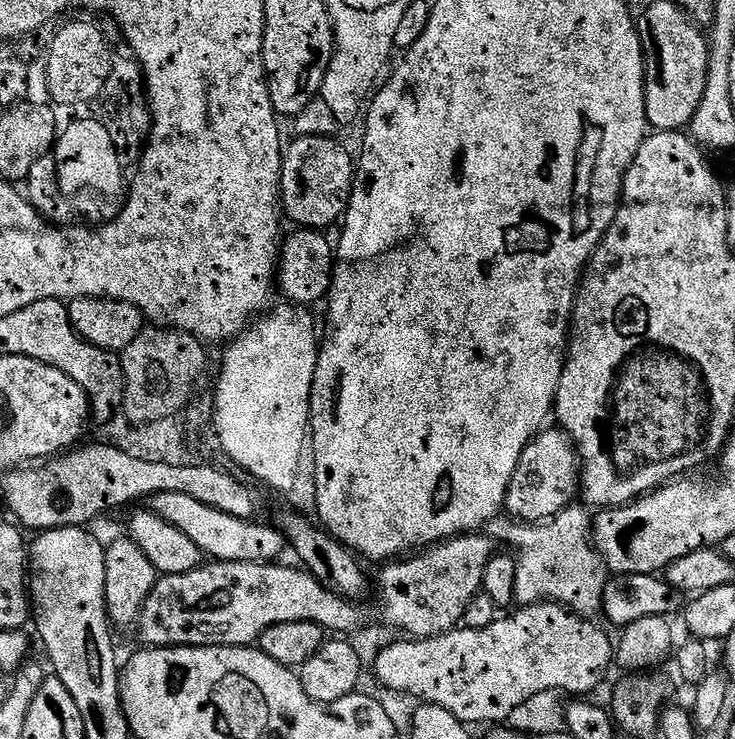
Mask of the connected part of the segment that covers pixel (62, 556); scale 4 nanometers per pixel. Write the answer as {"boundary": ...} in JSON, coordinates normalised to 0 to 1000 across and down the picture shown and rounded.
{"boundary":[[[87,710],[84,713],[59,716],[53,719],[44,736],[39,737],[39,773],[38,802],[41,808],[41,831],[44,835],[44,847],[48,847],[49,855],[60,874],[60,880],[68,893],[65,894],[69,908],[73,911],[75,919],[79,919],[90,928],[90,934],[103,936],[103,931],[114,931],[114,926],[120,926],[120,931],[131,931],[131,926],[136,926],[136,931],[141,931],[141,936],[163,936],[162,928],[162,905],[158,904],[158,885],[152,871],[152,843],[147,835],[144,825],[144,760],[143,737],[122,720],[121,716],[107,710]]]}

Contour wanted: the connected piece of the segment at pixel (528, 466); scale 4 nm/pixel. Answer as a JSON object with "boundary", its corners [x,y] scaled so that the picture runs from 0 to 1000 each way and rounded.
{"boundary":[[[736,583],[714,606],[697,651],[691,654],[690,691],[709,698],[713,706],[740,706],[756,701],[762,691],[786,671],[786,618],[784,604],[771,585]]]}

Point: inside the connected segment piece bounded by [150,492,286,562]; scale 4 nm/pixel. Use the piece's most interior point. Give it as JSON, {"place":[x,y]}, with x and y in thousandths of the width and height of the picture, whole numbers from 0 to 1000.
{"place":[301,725]}

